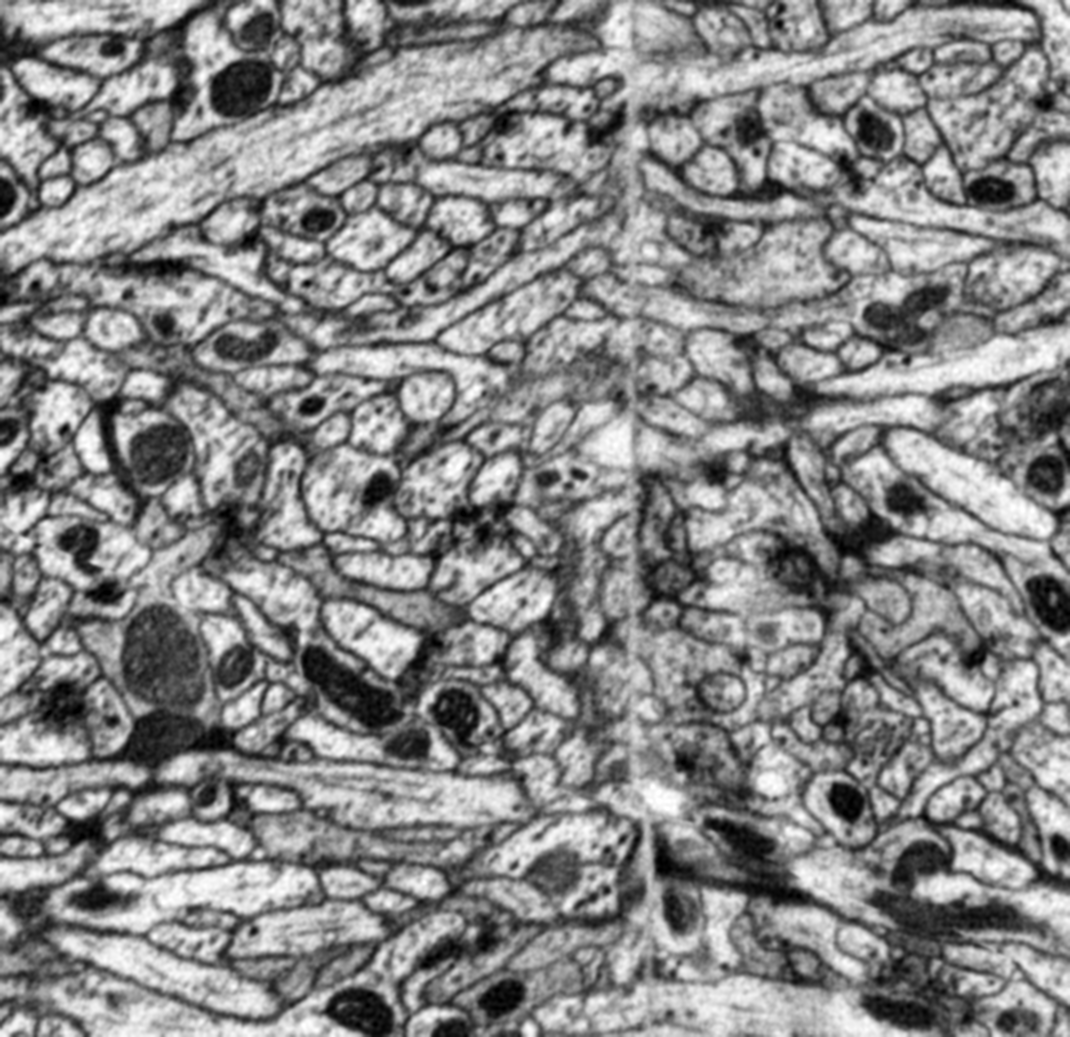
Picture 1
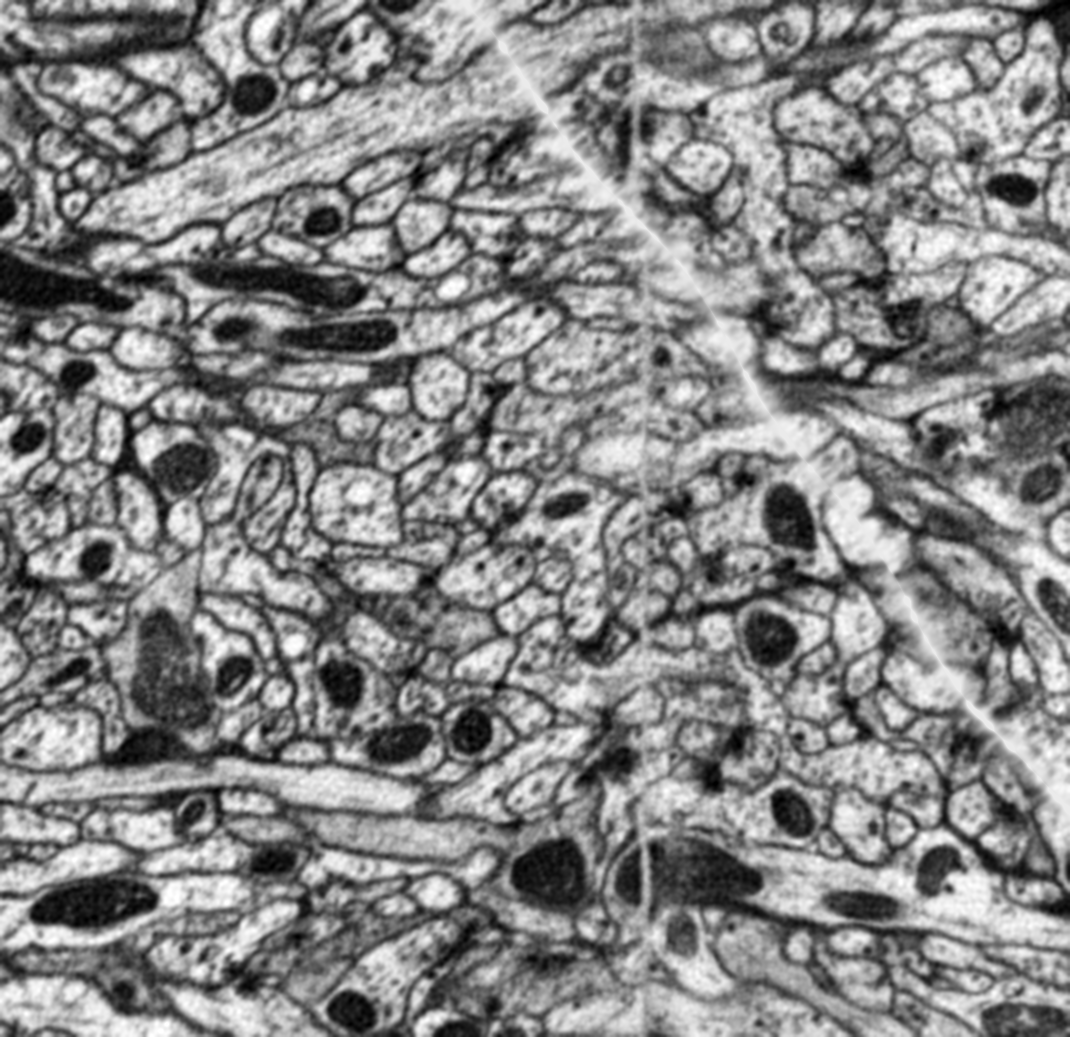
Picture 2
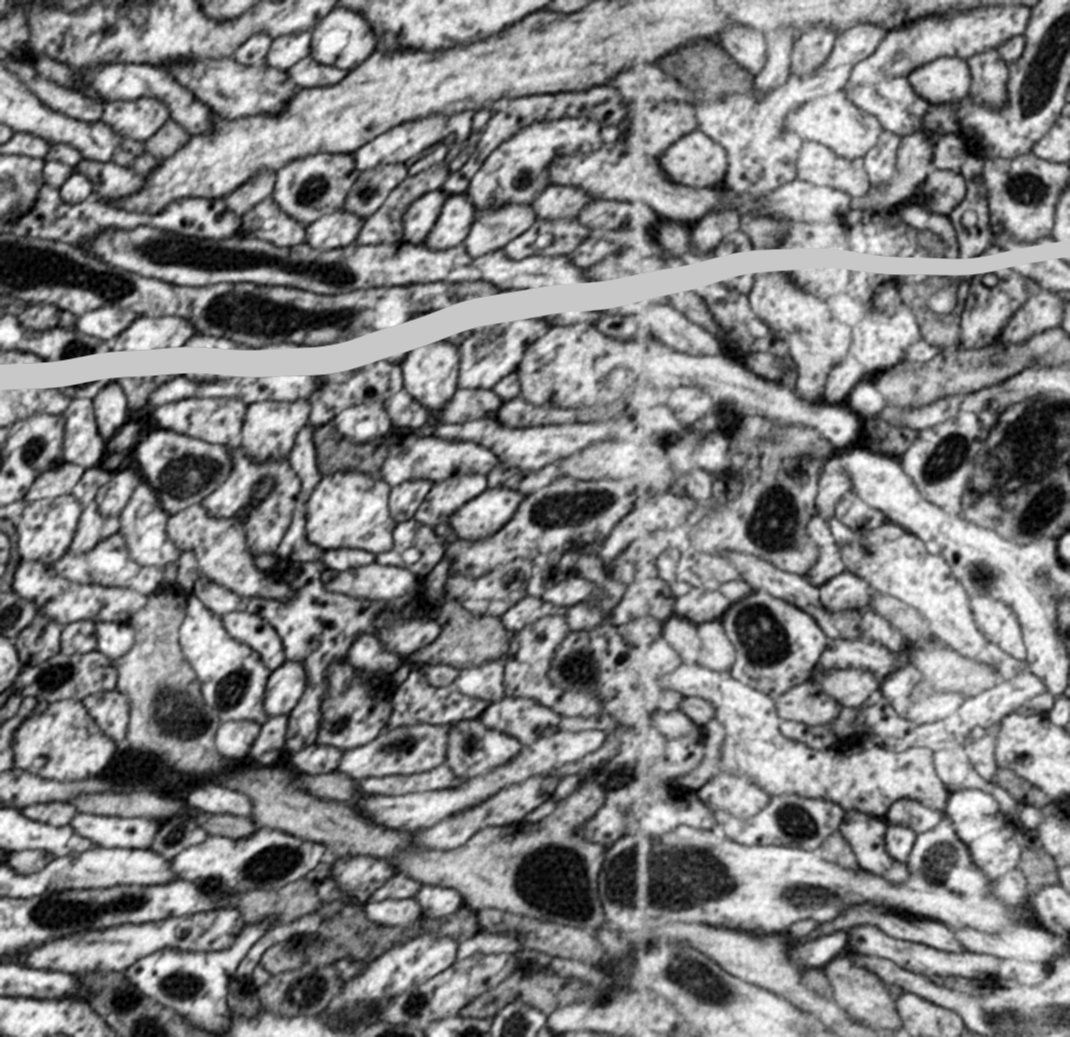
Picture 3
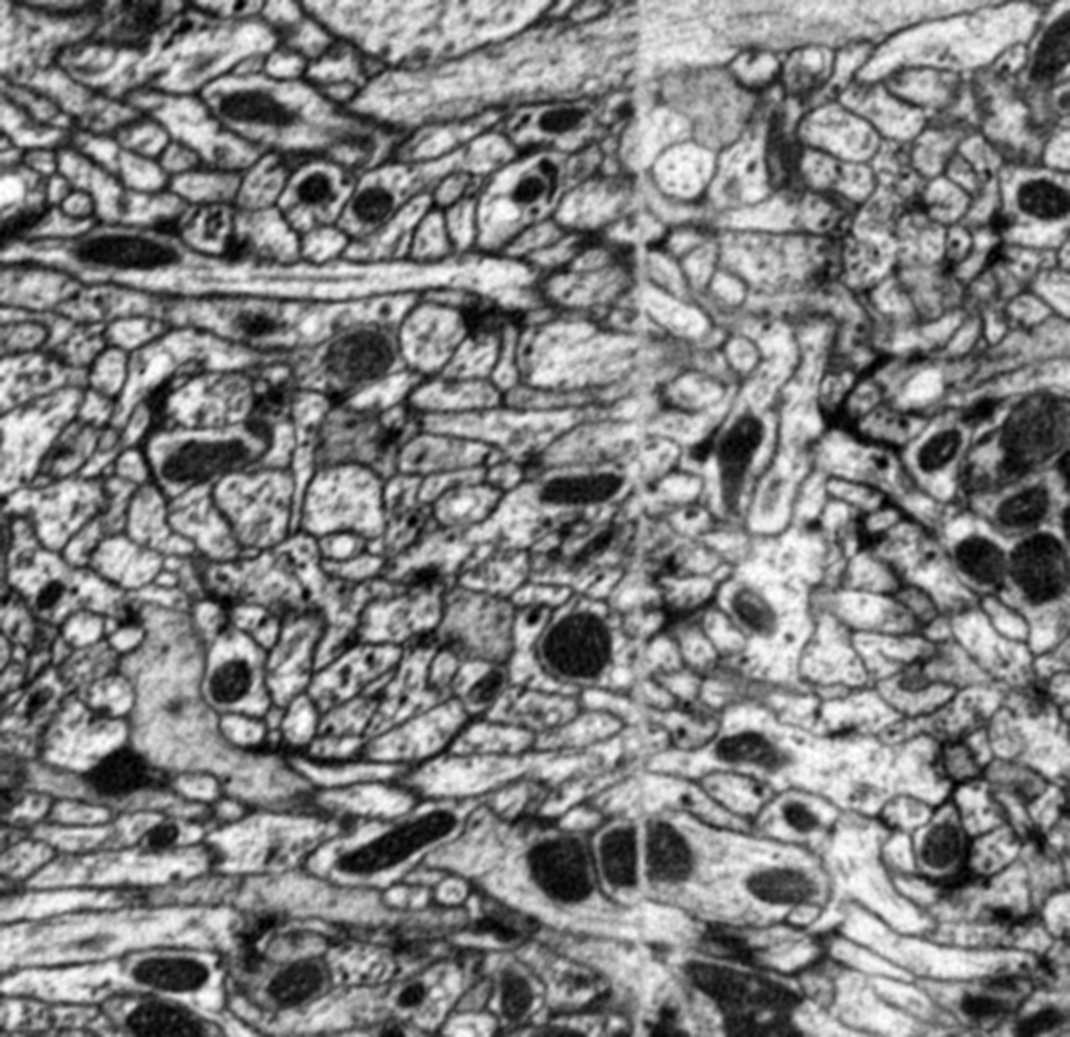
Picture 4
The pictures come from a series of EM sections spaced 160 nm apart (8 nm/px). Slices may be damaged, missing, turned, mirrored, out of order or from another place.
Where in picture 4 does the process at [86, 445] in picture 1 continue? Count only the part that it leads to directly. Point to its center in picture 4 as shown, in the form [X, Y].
[107, 373]

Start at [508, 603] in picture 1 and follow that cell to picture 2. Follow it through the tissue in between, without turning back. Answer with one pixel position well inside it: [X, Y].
[513, 618]

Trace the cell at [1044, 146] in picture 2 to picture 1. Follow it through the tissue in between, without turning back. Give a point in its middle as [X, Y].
[1051, 126]

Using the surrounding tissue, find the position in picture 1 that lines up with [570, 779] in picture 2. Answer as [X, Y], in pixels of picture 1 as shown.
[558, 769]

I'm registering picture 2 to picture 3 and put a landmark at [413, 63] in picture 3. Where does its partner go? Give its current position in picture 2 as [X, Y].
[419, 82]

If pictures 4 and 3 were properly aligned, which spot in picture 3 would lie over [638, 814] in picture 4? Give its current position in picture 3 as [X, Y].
[640, 826]

